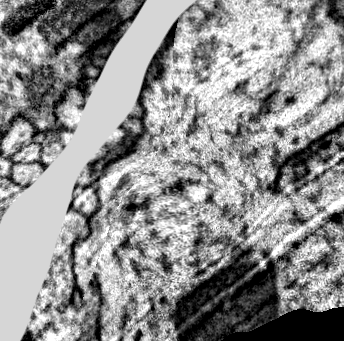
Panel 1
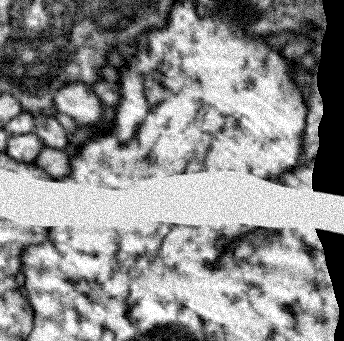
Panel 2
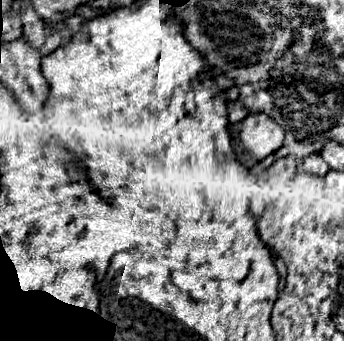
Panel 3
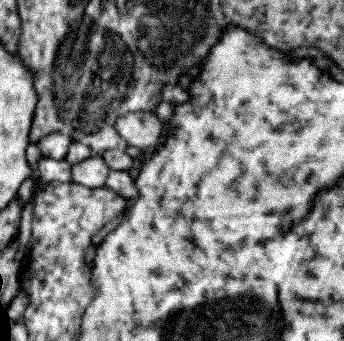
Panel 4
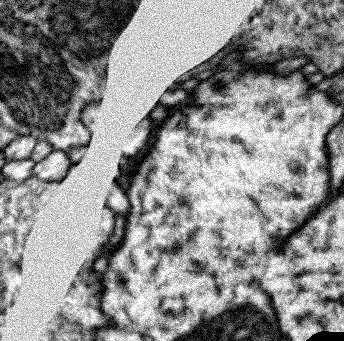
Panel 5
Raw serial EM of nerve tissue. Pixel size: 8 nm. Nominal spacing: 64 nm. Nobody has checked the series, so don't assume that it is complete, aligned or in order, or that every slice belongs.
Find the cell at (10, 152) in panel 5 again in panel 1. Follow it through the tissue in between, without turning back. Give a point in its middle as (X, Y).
(21, 137)

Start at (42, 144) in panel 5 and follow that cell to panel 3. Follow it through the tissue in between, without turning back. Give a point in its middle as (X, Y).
(313, 164)

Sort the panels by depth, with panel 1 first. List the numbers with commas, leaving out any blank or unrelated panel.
1, 2, 3, 4, 5

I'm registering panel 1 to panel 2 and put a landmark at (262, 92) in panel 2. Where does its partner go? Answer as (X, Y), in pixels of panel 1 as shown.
(305, 62)

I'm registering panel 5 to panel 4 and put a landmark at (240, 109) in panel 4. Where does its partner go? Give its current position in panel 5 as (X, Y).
(226, 109)

